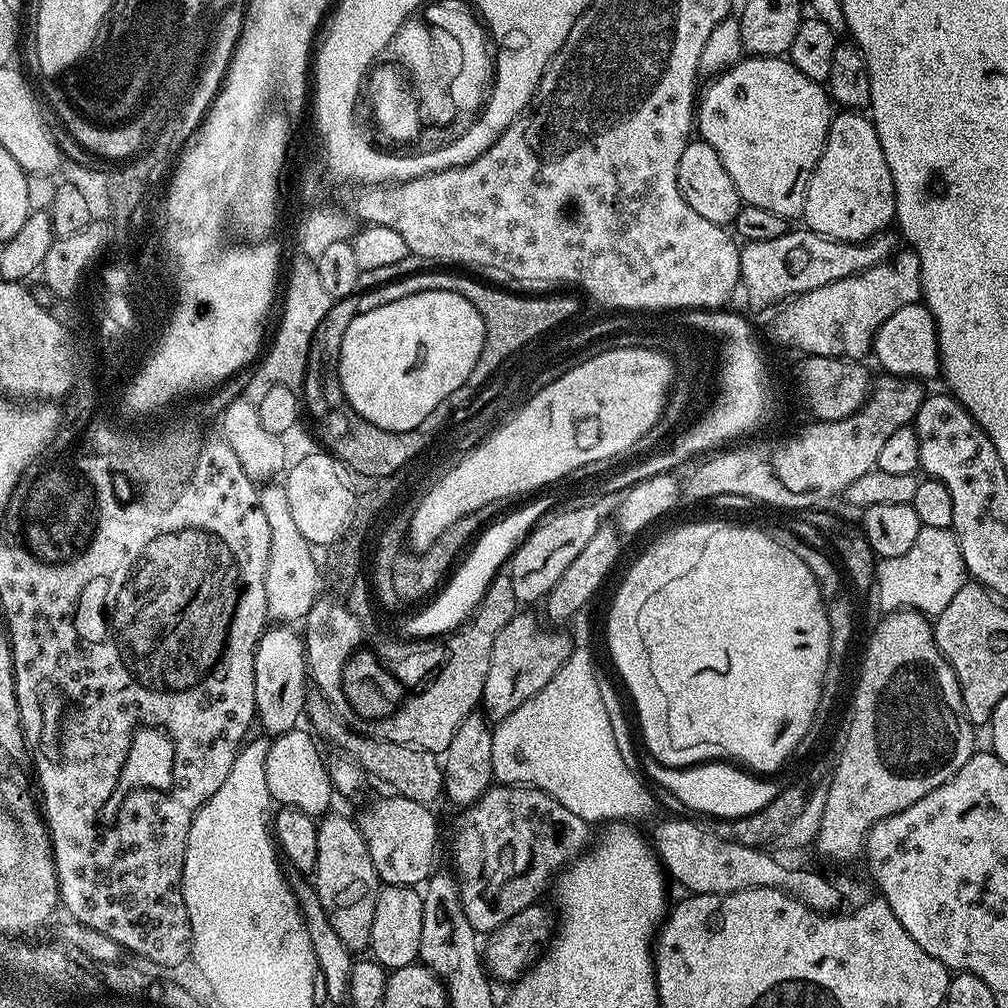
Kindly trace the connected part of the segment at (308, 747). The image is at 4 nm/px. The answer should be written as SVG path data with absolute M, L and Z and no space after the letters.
M300 726L292 728L269 743L266 754L266 786L277 805L302 810L302 814L320 818L333 807L333 784L328 773L326 756L320 753L320 744L311 731L303 732L302 729Z

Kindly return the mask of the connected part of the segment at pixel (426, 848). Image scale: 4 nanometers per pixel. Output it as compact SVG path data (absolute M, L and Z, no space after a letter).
M388 794L385 800L376 800L358 817L360 832L364 836L366 846L370 850L370 858L374 862L374 870L378 870L381 881L385 885L403 884L420 886L433 875L432 863L436 860L436 839L440 832L436 829L436 816L427 804L419 804L405 796Z

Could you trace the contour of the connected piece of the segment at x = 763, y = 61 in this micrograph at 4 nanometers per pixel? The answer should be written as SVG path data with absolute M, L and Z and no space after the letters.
M779 56L742 58L711 83L705 92L703 89L694 116L698 136L714 146L718 158L722 158L726 174L730 174L730 178L734 178L734 186L738 186L741 201L785 218L803 217L808 183L822 158L834 115L834 105L825 85L821 81L806 78L806 74L802 74L791 59Z

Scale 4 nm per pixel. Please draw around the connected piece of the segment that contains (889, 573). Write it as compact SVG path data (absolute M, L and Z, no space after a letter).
M921 527L914 546L904 556L883 558L876 565L874 593L885 613L897 610L922 612L935 618L954 602L954 596L966 583L968 567L964 565L960 540L952 528Z

